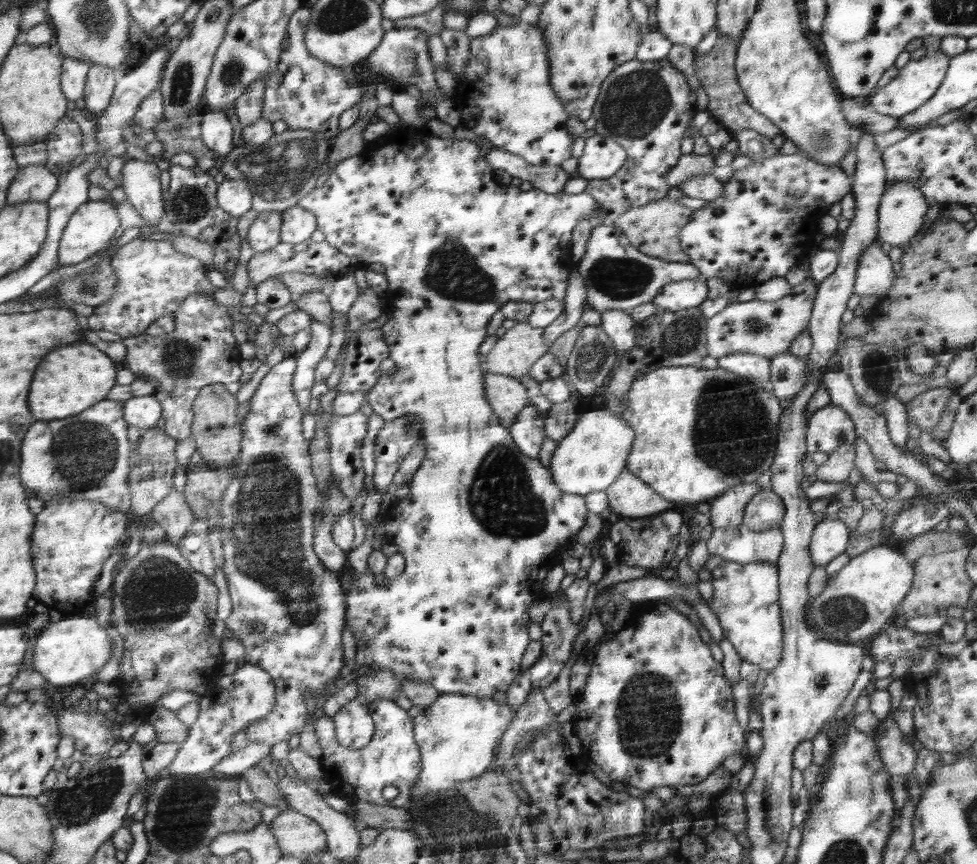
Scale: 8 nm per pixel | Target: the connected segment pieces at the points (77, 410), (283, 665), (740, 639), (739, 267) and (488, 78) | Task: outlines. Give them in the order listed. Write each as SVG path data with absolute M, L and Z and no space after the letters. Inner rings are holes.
M87 340L62 346L54 350L46 362L38 368L34 390L30 394L30 406L34 406L34 418L38 420L63 420L82 414L106 401L118 385L118 364L106 352Z
M286 355L282 361L272 366L270 371L264 376L257 391L254 392L253 398L250 398L250 413L246 416L243 429L245 434L243 435L242 454L238 461L240 466L239 472L233 480L233 484L230 485L229 490L226 490L226 496L224 498L224 504L222 504L222 535L223 535L223 550L226 558L224 564L224 571L228 578L229 590L231 598L234 604L234 610L236 614L232 616L232 622L230 628L238 632L238 638L244 640L245 648L245 662L258 665L265 672L270 674L272 681L275 685L276 703L272 707L272 711L264 719L258 719L248 723L246 729L242 729L240 733L234 736L234 743L232 748L234 752L238 750L244 750L248 744L252 742L264 742L268 746L278 744L284 740L290 739L294 734L300 734L305 723L308 721L307 703L304 699L304 691L309 688L312 694L316 696L316 700L322 694L326 693L326 686L333 682L334 679L340 678L338 672L342 668L342 642L340 642L340 636L342 636L342 628L344 628L344 612L346 610L346 600L344 600L344 592L340 590L340 582L336 578L336 573L326 570L326 566L322 566L321 559L318 558L316 552L312 552L312 538L314 538L314 530L312 530L312 518L314 518L314 510L320 502L320 492L316 488L316 480L314 480L314 474L312 474L312 468L310 468L310 454L308 454L308 442L304 440L302 436L302 426L300 426L300 420L302 420L302 412L298 407L296 395L293 394L293 376L297 370L297 359L295 355ZM256 624L264 624L264 630L258 633L254 631Z
M708 554L707 561L702 568L701 576L705 571L710 571L711 578L708 582L714 587L714 594L706 603L718 617L720 626L726 639L736 647L742 660L758 665L760 670L771 672L780 664L780 652L782 652L782 627L780 626L780 607L778 606L778 570L776 564L770 562L730 562L723 556Z
M800 152L757 154L748 166L735 170L730 179L722 182L720 197L694 211L694 216L681 230L681 248L706 280L722 278L734 290L760 286L774 277L784 277L818 246L818 218L824 216L832 204L840 204L852 190L853 176L846 174L841 165L826 166Z
M518 16L509 26L498 26L488 36L470 38L471 56L466 67L466 78L472 82L470 98L466 102L466 116L478 116L464 128L487 138L494 147L521 156L533 165L556 165L572 158L572 138L566 128L568 113L550 86L547 43L537 24L523 22Z

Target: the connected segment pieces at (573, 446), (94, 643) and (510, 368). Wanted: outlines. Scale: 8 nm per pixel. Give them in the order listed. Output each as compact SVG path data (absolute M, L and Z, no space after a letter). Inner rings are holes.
M607 408L580 411L577 424L558 442L552 454L550 471L554 482L566 494L586 496L590 492L606 490L625 471L636 436L624 419L618 419Z
M78 612L78 616L53 620L52 626L48 626L46 630L36 642L33 668L42 672L49 682L57 686L89 683L92 675L99 673L115 652L112 650L115 644L111 639L111 632L98 624L96 617L84 613Z
M517 322L499 337L492 350L486 354L484 371L520 379L527 376L533 365L548 352L544 328Z

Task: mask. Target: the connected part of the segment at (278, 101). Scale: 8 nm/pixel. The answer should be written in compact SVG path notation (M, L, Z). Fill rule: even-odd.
M302 6L290 17L288 32L281 45L281 57L277 69L268 77L263 94L261 118L268 122L284 121L290 129L308 129L320 132L328 140L333 140L339 133L340 115L351 106L360 104L363 91L356 82L351 83L342 74L340 68L318 61L308 53L304 44L304 31L310 19L308 6ZM292 68L300 68L303 74L299 88L284 87L284 78Z

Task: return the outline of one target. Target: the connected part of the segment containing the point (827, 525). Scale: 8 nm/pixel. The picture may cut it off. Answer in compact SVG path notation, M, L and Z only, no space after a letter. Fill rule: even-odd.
M824 518L814 530L813 545L810 550L813 553L814 566L830 564L838 555L846 552L852 536L844 522L838 518Z

